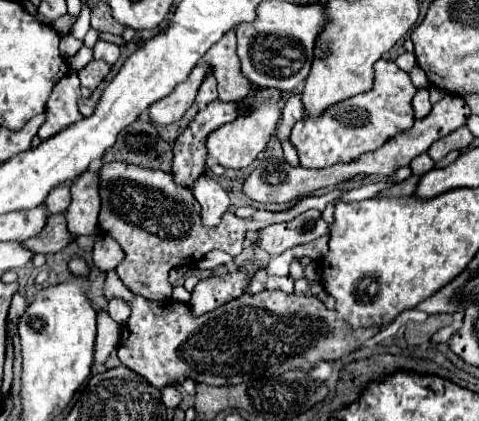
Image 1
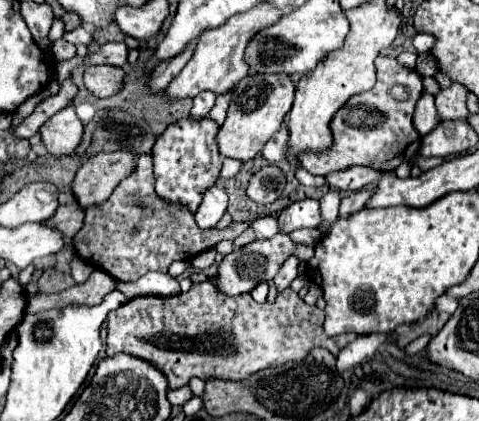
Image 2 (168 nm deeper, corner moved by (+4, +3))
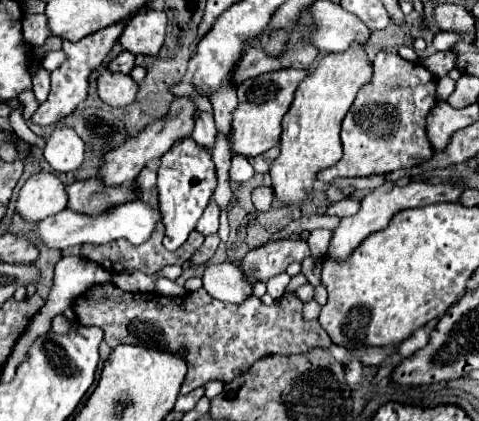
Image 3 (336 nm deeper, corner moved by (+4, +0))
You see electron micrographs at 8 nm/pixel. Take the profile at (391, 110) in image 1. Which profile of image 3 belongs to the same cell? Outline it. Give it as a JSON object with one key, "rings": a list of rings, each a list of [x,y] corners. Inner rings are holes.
{"rings":[[[377,52],[373,60],[373,76],[371,80],[357,92],[357,98],[347,112],[343,120],[343,158],[333,166],[323,172],[319,172],[321,182],[333,182],[335,178],[347,178],[347,176],[371,176],[371,174],[387,174],[399,168],[413,168],[423,164],[425,160],[431,158],[433,146],[427,138],[427,116],[431,108],[437,104],[435,98],[435,84],[437,78],[417,62],[407,62],[399,54],[389,54],[389,52]]]}

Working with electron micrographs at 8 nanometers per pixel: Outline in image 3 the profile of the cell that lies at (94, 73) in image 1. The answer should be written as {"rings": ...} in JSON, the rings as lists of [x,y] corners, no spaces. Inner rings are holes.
{"rings":[[[111,70],[101,72],[101,76],[97,80],[97,86],[99,86],[101,100],[105,104],[113,106],[113,108],[121,108],[121,106],[131,104],[135,100],[137,88],[139,88],[131,76],[111,72]]]}

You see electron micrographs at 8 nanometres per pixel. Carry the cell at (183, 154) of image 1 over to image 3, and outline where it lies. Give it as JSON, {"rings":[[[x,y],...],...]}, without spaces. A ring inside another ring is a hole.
{"rings":[[[193,138],[177,140],[169,152],[163,154],[161,166],[157,172],[157,190],[159,190],[159,206],[163,212],[163,224],[167,228],[163,246],[167,250],[177,250],[187,236],[195,230],[197,218],[203,214],[209,198],[217,186],[215,166],[211,154],[195,144]]]}

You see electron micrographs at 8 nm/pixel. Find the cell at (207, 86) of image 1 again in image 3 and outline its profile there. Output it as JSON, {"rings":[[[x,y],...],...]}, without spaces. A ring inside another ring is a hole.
{"rings":[[[201,112],[197,114],[197,120],[195,120],[195,130],[191,134],[191,138],[205,150],[211,150],[215,146],[215,122],[213,122],[213,114],[207,114],[207,112]]]}

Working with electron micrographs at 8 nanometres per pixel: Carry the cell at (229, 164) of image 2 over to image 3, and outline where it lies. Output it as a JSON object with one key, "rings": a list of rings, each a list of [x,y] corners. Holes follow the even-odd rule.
{"rings":[[[237,156],[231,160],[231,180],[235,182],[247,182],[255,174],[253,166],[247,162],[245,156]]]}

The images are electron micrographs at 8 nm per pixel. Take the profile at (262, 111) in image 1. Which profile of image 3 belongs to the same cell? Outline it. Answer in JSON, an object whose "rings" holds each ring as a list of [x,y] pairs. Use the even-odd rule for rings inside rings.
{"rings":[[[285,68],[245,80],[237,88],[239,106],[233,112],[233,150],[241,156],[259,156],[279,144],[281,120],[289,110],[299,82],[307,76],[303,68]]]}

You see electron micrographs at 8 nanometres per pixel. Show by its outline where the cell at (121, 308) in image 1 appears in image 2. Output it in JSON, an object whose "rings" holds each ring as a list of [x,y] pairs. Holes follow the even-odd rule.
{"rings":[[[141,155],[135,171],[115,187],[111,197],[97,209],[85,211],[85,223],[75,235],[75,249],[93,267],[107,271],[117,281],[133,283],[149,271],[167,273],[173,261],[191,261],[223,239],[233,241],[247,227],[249,221],[233,221],[225,229],[199,229],[187,207],[167,203],[167,199],[155,195],[153,161],[149,155]]]}

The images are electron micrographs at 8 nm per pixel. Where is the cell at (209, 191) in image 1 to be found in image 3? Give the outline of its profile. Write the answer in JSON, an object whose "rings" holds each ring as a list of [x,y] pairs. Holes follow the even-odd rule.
{"rings":[[[211,202],[211,204],[205,208],[203,216],[199,218],[195,230],[197,230],[199,234],[211,236],[211,234],[217,232],[217,228],[219,228],[219,206],[217,206],[215,202]]]}

